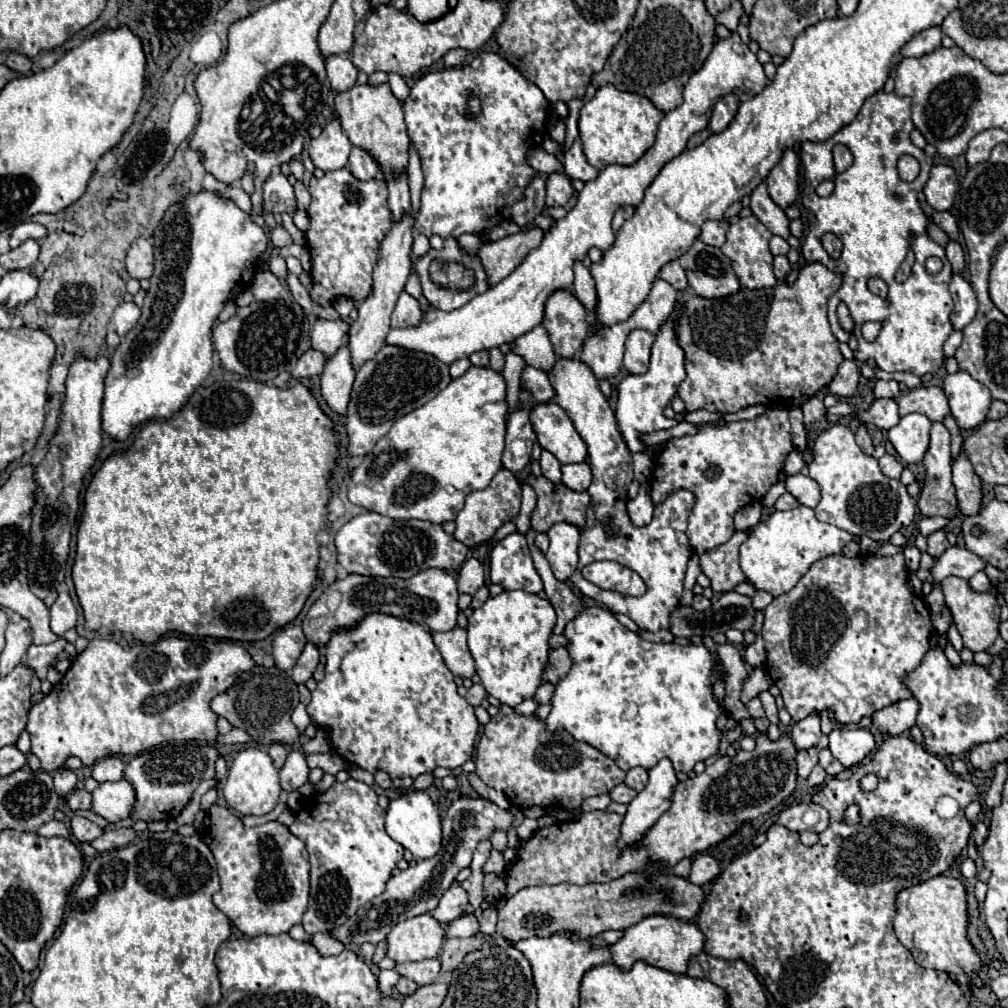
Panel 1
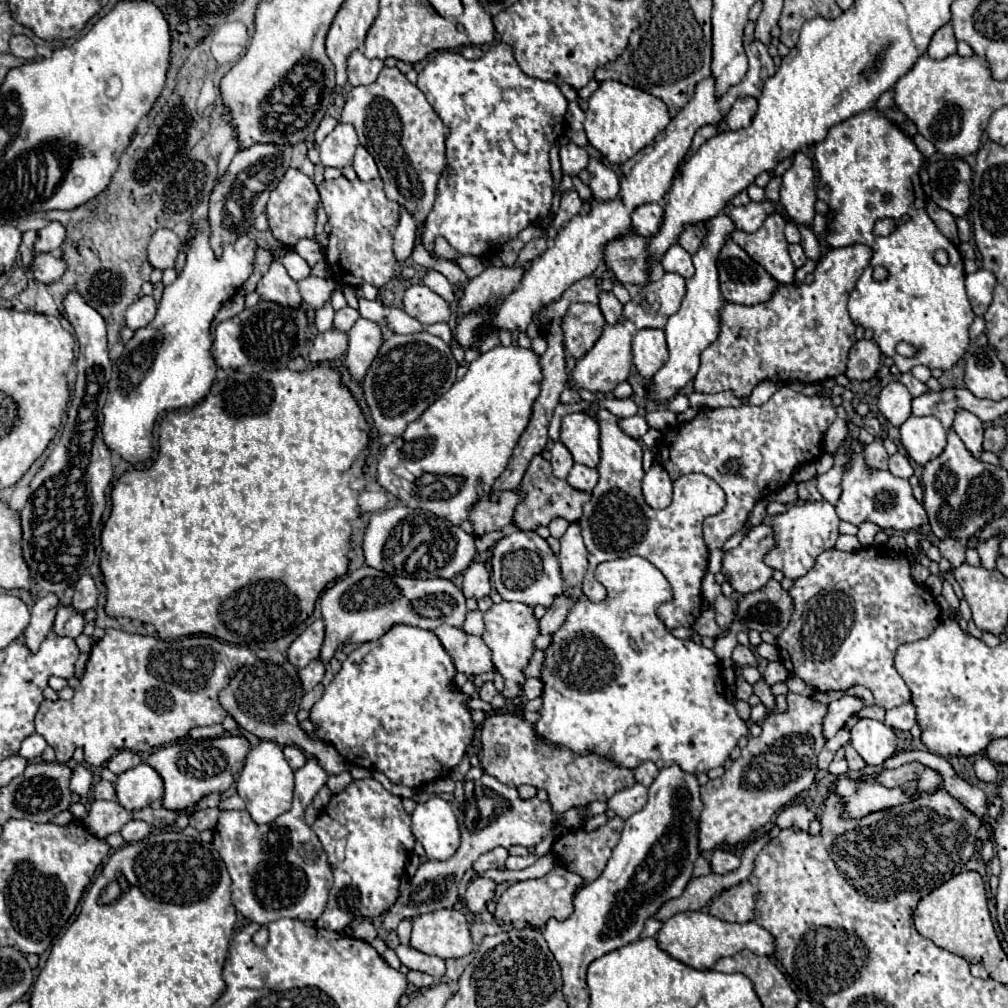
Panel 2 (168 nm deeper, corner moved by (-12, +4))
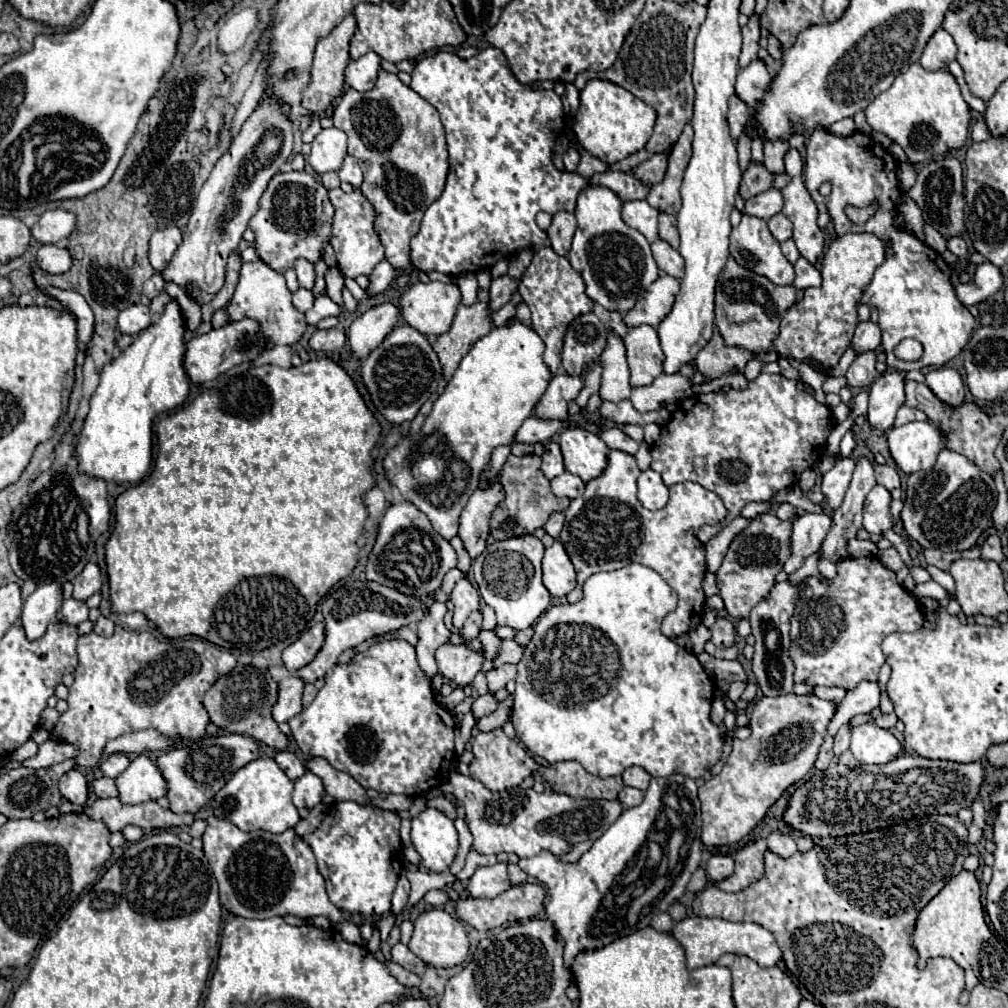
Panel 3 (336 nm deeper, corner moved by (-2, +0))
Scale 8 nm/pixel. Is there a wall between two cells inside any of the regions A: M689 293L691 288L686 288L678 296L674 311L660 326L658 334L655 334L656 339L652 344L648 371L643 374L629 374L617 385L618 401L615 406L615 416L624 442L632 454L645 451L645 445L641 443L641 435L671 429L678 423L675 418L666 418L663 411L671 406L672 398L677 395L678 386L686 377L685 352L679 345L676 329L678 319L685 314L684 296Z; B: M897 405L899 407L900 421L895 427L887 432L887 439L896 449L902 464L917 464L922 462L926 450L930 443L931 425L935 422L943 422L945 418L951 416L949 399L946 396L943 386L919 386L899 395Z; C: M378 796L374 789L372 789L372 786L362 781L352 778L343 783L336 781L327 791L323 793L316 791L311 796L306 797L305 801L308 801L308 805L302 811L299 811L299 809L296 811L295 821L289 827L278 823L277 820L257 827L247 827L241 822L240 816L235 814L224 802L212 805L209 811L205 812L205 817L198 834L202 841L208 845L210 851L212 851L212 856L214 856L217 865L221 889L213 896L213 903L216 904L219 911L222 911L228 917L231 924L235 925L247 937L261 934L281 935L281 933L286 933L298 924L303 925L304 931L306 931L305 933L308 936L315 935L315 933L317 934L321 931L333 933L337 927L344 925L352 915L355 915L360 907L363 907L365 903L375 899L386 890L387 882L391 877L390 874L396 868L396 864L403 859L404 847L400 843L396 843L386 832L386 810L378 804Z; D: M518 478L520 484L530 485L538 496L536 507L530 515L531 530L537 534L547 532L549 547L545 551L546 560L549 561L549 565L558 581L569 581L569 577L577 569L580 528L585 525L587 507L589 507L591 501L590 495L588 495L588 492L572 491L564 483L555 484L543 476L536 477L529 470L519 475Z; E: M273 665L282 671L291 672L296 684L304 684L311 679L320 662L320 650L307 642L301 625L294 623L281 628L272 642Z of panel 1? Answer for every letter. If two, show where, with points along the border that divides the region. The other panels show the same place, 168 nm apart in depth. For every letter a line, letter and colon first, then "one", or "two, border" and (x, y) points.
A: one
B: two, border (901, 416), (908, 413), (920, 413), (932, 424)
C: two, border (289, 827), (289, 830), (305, 845), (310, 866), (308, 903), (302, 915), (301, 923)
D: two, border (579, 528), (569, 522), (561, 521), (556, 522), (546, 531)
E: two, border (307, 642), (297, 657), (292, 671)

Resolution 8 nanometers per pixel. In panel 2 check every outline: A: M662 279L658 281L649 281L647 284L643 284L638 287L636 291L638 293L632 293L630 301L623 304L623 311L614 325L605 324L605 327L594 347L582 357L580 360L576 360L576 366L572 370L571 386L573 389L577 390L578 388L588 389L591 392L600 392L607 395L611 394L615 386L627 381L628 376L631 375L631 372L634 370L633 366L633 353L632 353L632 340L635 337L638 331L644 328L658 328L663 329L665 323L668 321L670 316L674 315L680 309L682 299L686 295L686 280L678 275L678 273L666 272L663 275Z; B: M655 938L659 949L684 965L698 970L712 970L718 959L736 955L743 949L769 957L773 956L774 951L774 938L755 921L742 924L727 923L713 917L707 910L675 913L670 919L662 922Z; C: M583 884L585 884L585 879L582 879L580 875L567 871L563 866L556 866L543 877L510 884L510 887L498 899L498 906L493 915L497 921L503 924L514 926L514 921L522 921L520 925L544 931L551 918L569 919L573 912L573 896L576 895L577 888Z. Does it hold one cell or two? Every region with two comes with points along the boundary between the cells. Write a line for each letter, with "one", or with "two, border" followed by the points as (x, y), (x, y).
A: one
B: one
C: one

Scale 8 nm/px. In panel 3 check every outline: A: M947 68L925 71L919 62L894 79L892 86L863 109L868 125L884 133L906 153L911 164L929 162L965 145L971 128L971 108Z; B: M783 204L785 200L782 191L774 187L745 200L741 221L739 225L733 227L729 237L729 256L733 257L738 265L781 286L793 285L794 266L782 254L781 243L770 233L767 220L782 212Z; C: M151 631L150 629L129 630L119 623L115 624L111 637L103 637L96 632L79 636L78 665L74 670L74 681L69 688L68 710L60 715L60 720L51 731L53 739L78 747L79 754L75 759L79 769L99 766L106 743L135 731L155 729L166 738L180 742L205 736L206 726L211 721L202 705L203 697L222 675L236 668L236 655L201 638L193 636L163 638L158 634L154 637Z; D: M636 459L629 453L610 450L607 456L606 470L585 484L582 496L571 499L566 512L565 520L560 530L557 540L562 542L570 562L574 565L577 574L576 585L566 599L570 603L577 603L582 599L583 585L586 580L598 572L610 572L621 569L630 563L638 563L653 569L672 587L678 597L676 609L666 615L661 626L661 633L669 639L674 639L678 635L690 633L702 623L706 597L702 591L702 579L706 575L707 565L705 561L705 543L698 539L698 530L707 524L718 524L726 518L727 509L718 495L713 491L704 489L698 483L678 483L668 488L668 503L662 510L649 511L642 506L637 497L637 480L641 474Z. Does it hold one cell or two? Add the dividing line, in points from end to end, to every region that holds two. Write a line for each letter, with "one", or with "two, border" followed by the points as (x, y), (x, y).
A: one
B: two, border (743, 213), (753, 214), (766, 220)
C: one
D: one

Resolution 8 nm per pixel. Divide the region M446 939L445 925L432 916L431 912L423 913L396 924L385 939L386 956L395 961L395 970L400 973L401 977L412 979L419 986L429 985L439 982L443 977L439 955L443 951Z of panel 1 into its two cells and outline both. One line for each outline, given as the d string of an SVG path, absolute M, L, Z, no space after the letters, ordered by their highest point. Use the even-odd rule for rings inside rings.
M431 912L400 921L386 937L386 956L395 963L439 958L445 943L445 925Z
M439 958L395 964L395 970L400 973L401 977L412 979L419 986L439 982L443 977Z

